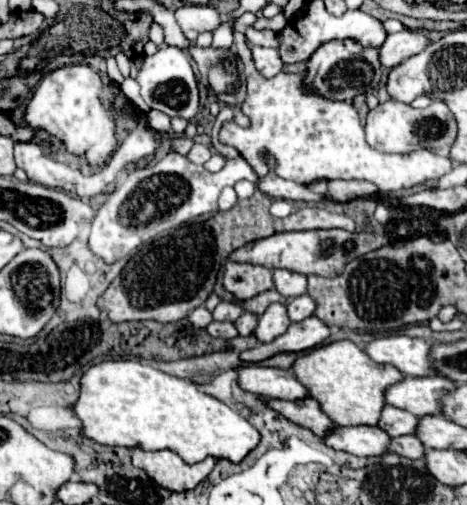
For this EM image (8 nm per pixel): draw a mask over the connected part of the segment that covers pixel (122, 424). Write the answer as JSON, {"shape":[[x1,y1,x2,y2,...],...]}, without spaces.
{"shape":[[104,361,92,365,82,381,82,393,74,407,76,415,82,419,82,433,102,445,122,445,122,447,140,447,144,451,174,451,184,463,194,465,206,457,228,459,232,463,240,463,258,443,260,433,232,407,218,401,216,397,200,391,196,383,190,379,178,379,168,373,162,373,150,365,142,365,140,361]]}

